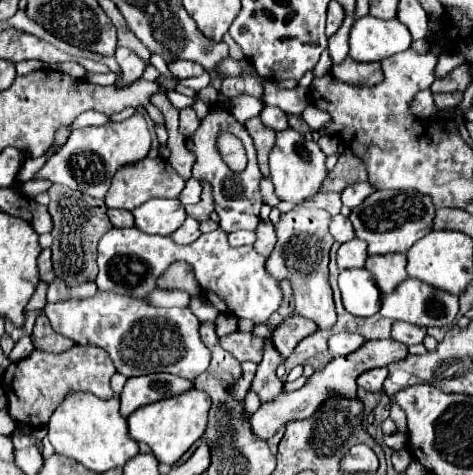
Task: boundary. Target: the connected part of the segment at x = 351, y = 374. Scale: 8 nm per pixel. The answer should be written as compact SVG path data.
M386 338L386 340L366 340L356 352L348 354L348 356L338 356L334 358L324 370L316 372L310 376L308 384L302 386L300 390L296 392L288 392L288 394L280 394L278 398L274 398L274 402L264 402L256 412L254 416L250 418L250 424L252 424L252 430L258 438L262 440L268 440L272 438L280 426L286 426L288 422L292 420L306 420L310 416L314 416L320 406L332 398L332 396L344 396L344 398L354 398L356 396L356 378L370 370L370 368L380 368L380 366L388 366L390 362L396 362L396 360L402 360L406 358L408 354L408 348L402 346L400 342L394 342L392 338Z

